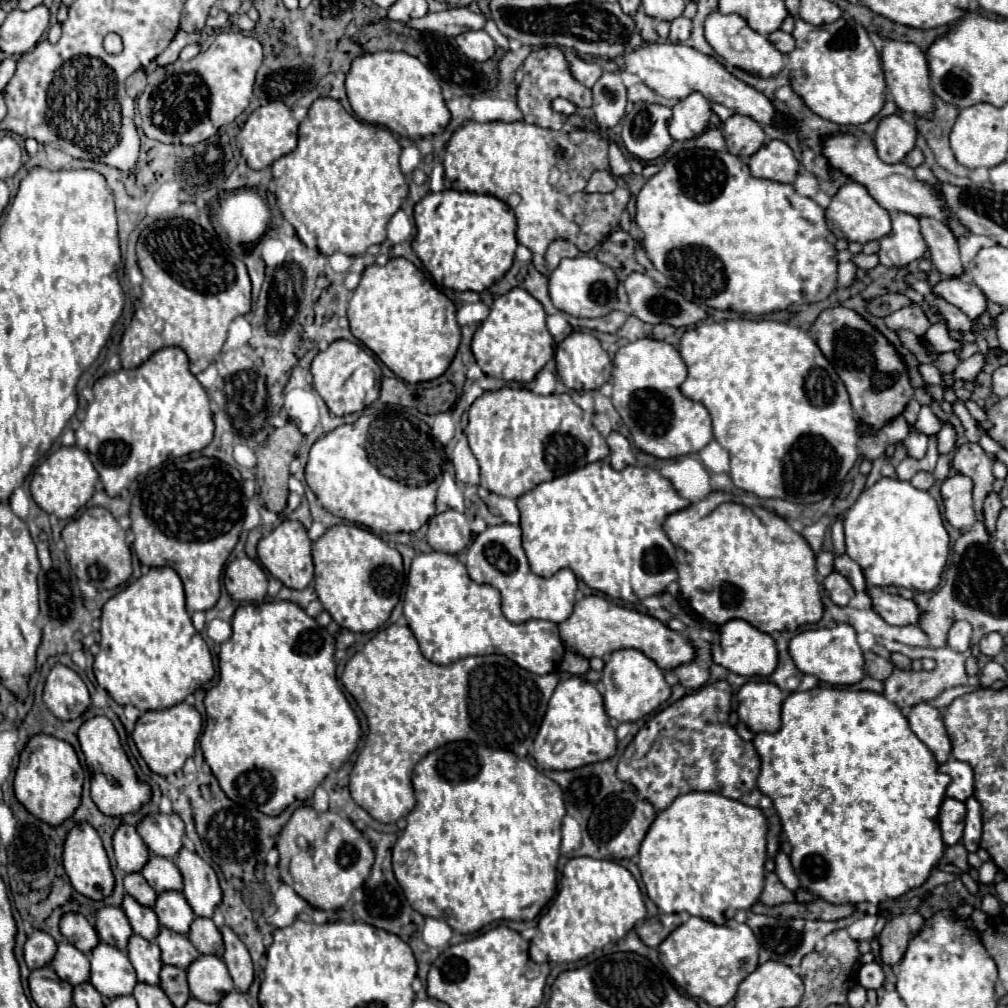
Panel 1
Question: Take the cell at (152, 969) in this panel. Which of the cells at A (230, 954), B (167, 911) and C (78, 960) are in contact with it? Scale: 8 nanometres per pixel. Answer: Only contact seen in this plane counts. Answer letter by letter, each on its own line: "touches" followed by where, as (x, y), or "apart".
A: apart
B: apart
C: apart

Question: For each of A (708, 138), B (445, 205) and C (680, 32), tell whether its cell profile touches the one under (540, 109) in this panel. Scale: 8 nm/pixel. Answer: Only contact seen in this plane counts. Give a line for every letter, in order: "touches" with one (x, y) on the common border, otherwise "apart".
A: apart
B: apart
C: apart

